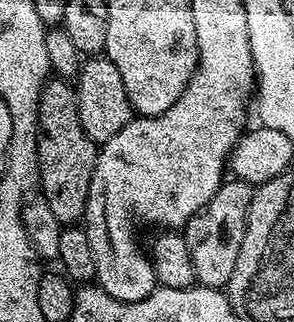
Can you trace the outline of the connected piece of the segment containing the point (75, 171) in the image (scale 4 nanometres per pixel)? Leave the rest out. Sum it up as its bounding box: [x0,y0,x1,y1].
[38,77,98,225]

